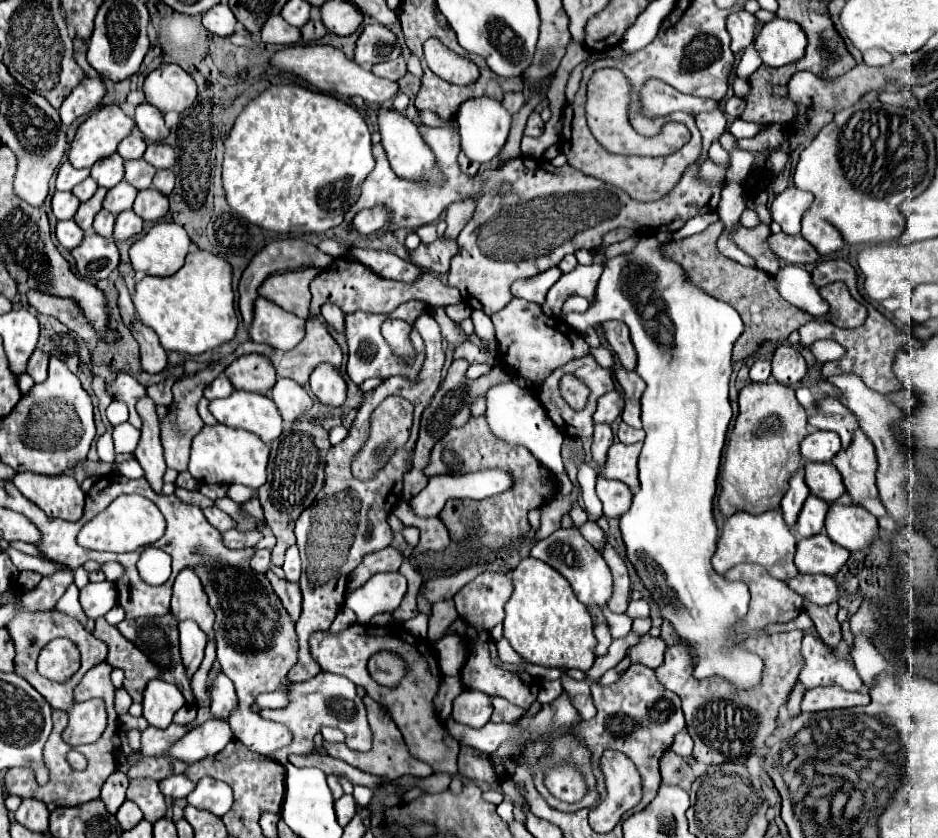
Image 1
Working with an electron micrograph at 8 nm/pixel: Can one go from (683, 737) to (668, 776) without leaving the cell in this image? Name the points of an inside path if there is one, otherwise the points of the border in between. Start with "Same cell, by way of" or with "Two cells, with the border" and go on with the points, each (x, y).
Two cells, with the border (670, 750), (673, 750), (675, 753), (677, 753), (677, 755), (680, 755), (681, 757), (687, 759)

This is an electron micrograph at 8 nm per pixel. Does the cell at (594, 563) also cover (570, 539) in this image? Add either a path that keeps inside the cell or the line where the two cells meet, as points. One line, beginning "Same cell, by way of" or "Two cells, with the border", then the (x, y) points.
Same cell, by way of (583, 554)

